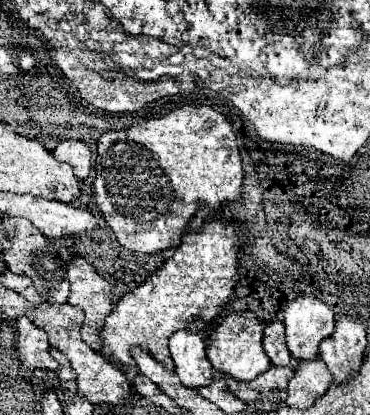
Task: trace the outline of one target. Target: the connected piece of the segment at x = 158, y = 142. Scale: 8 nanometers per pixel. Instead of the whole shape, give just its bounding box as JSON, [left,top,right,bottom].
[92,104,244,254]

